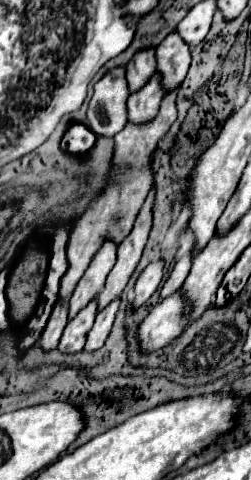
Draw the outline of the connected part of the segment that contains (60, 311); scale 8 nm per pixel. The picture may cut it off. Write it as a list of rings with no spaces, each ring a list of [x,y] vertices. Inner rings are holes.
[[[57,304],[51,312],[51,318],[41,334],[41,340],[39,340],[39,346],[43,352],[49,352],[49,350],[55,350],[57,344],[59,344],[59,338],[63,334],[63,328],[67,324],[67,304]]]

